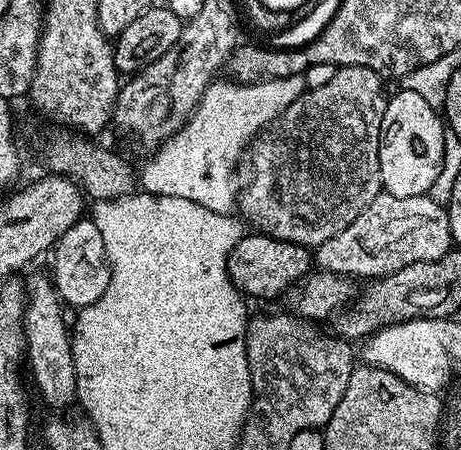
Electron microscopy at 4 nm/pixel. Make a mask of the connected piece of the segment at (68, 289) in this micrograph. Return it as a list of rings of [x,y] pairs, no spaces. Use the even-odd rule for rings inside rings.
[[[90,217],[78,219],[72,227],[65,229],[53,248],[55,292],[68,308],[82,309],[93,305],[109,289],[111,266],[107,263],[105,241],[101,241],[101,229]]]

